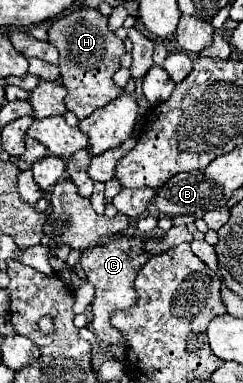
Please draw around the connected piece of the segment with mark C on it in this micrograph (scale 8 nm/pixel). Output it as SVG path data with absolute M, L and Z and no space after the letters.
M133 237L115 239L107 245L93 247L81 255L79 265L85 271L87 281L95 287L95 299L91 303L93 305L93 329L95 329L97 337L103 339L107 345L121 345L123 349L127 347L125 335L119 333L119 329L115 329L111 325L111 317L115 311L129 309L137 303L137 291L133 287L133 281L147 259L149 259L149 255L141 251L141 239L133 239Z

